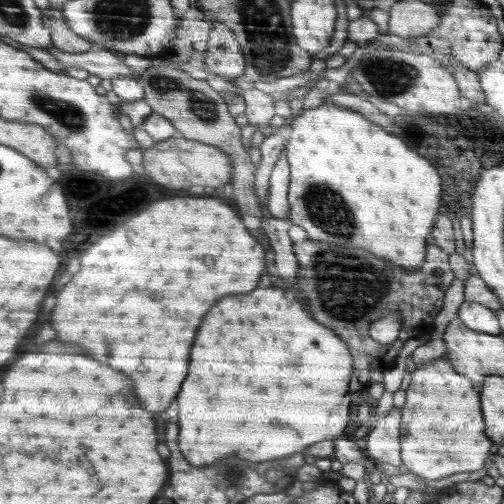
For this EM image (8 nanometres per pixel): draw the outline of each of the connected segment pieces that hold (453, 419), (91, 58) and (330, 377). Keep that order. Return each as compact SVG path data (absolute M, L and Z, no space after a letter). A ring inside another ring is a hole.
M440 358L434 359L411 372L406 384L410 384L410 386L402 390L406 393L406 402L402 408L402 422L400 422L400 451L404 471L417 474L424 479L438 480L438 478L444 478L457 472L480 470L484 466L488 452L490 452L492 439L484 434L484 428L487 426L484 426L483 414L480 410L482 394L475 388L472 381L456 370L451 361ZM436 410L438 410L438 432L436 432L434 424L430 424L430 428L428 428L428 422L434 420Z
M97 47L92 52L72 53L64 49L46 48L54 57L64 64L64 66L76 66L83 68L91 74L97 75L102 79L120 78L120 76L130 76L138 78L138 74L126 64L123 55L114 54L115 51L110 49Z
M270 286L226 296L200 328L192 376L180 394L184 456L196 466L214 464L230 454L264 462L298 455L306 446L347 435L350 374L348 344L312 320L296 300L296 292ZM210 444L234 448L204 448Z

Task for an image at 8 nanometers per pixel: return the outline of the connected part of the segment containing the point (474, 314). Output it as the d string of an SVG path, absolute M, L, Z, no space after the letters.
M464 301L459 306L457 313L459 320L468 328L476 332L488 333L489 335L501 336L497 315L491 308L474 301Z

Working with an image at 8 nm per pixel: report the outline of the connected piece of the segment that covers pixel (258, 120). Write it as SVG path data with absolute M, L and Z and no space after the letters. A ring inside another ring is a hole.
M254 88L244 91L243 99L248 124L256 126L257 138L260 138L266 134L266 128L269 127L270 120L275 115L274 97L270 93Z

